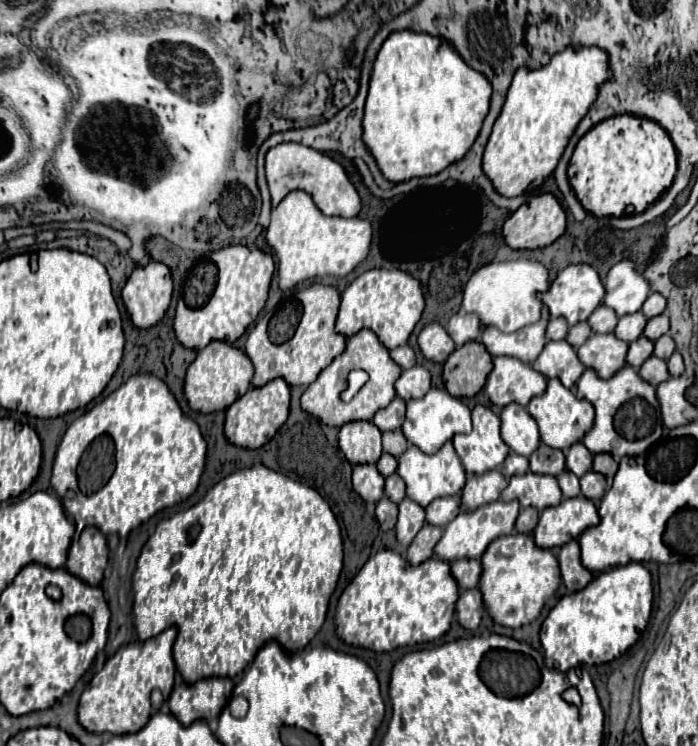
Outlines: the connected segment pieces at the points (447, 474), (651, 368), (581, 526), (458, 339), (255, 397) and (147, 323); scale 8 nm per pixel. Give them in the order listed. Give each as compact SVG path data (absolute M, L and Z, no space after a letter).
M447 441L437 453L427 455L423 453L419 447L409 445L407 451L397 459L399 467L397 473L399 477L405 481L407 485L407 497L413 499L415 503L419 503L421 507L427 507L433 499L439 497L447 497L447 495L459 495L463 485L465 485L465 469L451 445L451 441Z
M649 357L639 367L639 375L641 375L641 379L647 379L647 383L651 383L653 387L657 387L659 383L663 383L671 377L667 371L667 363L663 359L657 359L657 357Z
M579 495L563 499L555 507L547 507L539 517L533 539L537 547L555 549L563 543L569 543L571 539L577 539L587 527L593 527L597 523L597 507L591 503L591 499Z
M455 313L455 315L449 319L447 333L449 333L451 339L455 341L455 345L461 347L461 345L465 345L467 341L473 341L473 339L479 337L479 333L481 333L481 323L479 323L477 315L473 315L473 313Z
M277 377L263 387L251 387L227 409L225 437L237 447L259 449L279 431L279 427L287 421L287 415L289 415L289 385L281 377Z
M149 261L129 275L121 297L133 325L147 329L163 317L165 309L169 307L171 293L173 279L169 267L157 261Z

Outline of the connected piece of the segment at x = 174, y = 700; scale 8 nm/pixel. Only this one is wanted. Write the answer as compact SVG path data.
M211 677L197 681L195 685L181 685L173 689L167 705L171 713L183 725L193 721L217 719L221 709L227 705L233 691L233 681L223 677Z

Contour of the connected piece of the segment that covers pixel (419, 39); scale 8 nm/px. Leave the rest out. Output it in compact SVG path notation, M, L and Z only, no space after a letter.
M413 31L391 33L381 45L373 63L363 117L365 147L375 157L385 179L391 183L401 183L413 177L437 175L469 151L489 111L489 97L489 81L481 73L471 69L445 39Z

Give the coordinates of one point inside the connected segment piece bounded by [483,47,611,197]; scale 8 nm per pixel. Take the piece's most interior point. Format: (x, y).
(542, 109)

